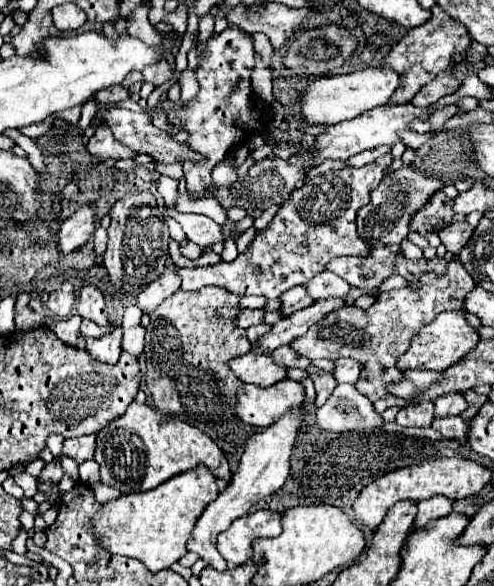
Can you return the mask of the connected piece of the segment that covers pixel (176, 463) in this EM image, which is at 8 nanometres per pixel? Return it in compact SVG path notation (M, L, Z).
M132 402L124 416L112 420L98 432L96 456L104 484L118 488L122 494L146 492L186 470L204 464L216 478L230 480L230 466L222 450L202 430L182 422L176 416L162 416L148 404Z

